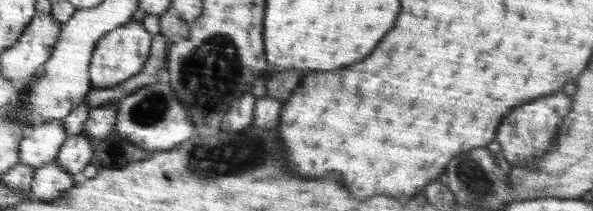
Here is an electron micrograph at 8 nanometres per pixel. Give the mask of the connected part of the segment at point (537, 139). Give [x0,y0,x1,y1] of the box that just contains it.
[496,94,572,164]

